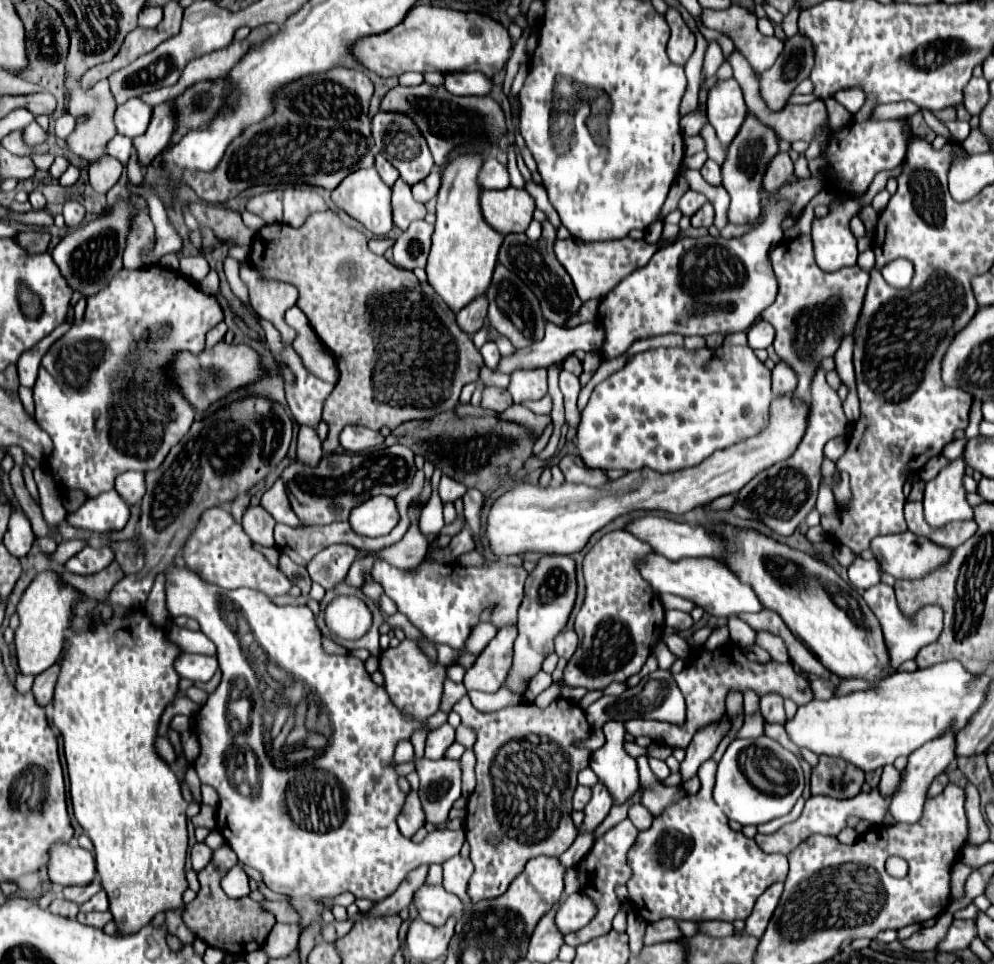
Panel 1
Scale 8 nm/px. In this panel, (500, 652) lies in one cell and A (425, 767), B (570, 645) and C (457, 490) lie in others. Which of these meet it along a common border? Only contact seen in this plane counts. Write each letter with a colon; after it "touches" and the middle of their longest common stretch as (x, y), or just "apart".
A: apart
B: apart
C: apart

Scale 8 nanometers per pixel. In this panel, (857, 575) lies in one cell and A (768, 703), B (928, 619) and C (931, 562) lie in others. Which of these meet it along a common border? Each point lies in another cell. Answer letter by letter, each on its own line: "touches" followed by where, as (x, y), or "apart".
A: apart
B: touches (871, 586)
C: touches (878, 564)

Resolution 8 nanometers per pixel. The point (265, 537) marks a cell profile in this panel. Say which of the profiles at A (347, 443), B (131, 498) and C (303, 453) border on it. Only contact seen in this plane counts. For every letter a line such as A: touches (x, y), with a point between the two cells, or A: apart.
A: apart
B: apart
C: apart

